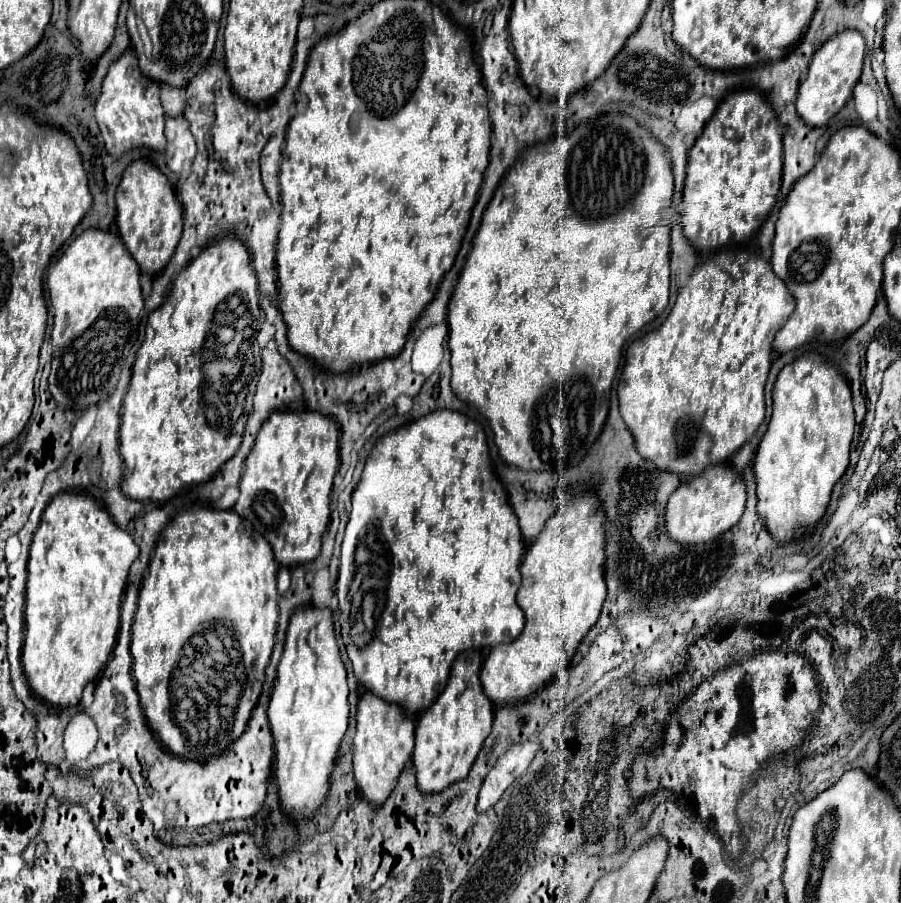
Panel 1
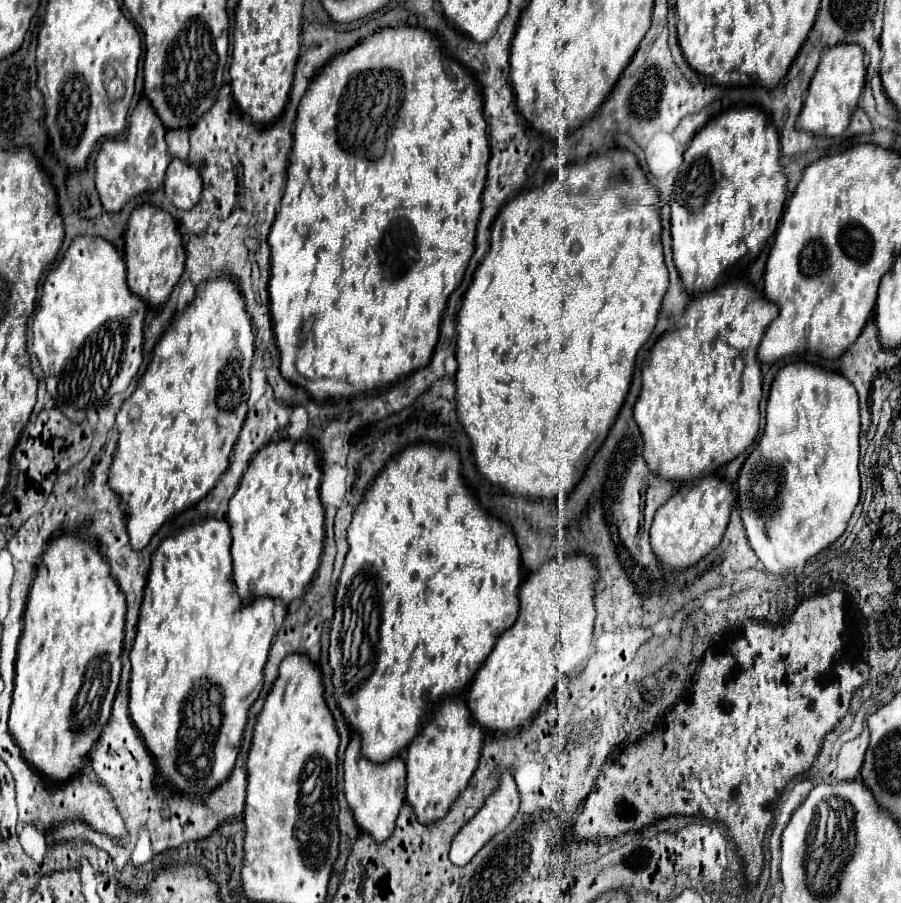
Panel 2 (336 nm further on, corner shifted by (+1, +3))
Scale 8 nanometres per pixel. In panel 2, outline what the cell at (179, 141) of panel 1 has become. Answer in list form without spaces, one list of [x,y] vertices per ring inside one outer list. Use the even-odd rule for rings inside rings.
[[[172,159],[166,173],[164,191],[172,197],[172,205],[176,209],[192,209],[200,201],[202,193],[200,173],[192,165],[180,159]]]

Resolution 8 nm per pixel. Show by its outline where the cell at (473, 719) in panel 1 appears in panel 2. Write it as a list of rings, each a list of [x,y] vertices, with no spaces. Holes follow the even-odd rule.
[[[456,697],[448,699],[434,715],[428,717],[428,723],[410,743],[406,755],[406,801],[412,805],[420,823],[430,825],[442,819],[464,791],[478,767],[482,737],[484,729],[476,723],[476,719],[472,719],[466,703]]]

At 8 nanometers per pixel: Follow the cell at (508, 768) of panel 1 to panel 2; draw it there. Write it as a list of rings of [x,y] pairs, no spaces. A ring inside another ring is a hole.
[[[504,773],[502,779],[500,779],[500,787],[490,795],[490,799],[484,803],[484,807],[460,829],[460,833],[454,837],[452,841],[452,849],[450,849],[450,861],[456,863],[456,865],[466,865],[470,863],[470,859],[500,831],[504,831],[512,819],[516,817],[520,809],[520,799],[518,799],[518,789],[516,789],[516,783],[512,779],[510,773]]]

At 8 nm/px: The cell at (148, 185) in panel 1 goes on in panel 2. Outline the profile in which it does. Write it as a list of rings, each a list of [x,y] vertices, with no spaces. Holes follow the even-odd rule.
[[[142,205],[134,209],[130,217],[128,229],[124,233],[124,243],[126,243],[126,269],[128,269],[130,291],[134,291],[150,307],[162,307],[168,301],[180,275],[184,273],[184,261],[186,261],[182,235],[178,231],[176,221],[170,217],[170,213],[164,213],[162,209]]]

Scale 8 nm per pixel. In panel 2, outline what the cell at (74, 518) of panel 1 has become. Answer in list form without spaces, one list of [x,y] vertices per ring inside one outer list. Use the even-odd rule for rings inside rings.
[[[68,533],[68,535],[60,535],[60,537],[52,539],[52,541],[48,543],[48,547],[46,547],[44,555],[42,555],[42,563],[38,565],[38,573],[36,573],[34,585],[32,585],[32,589],[30,589],[30,597],[28,597],[28,605],[26,605],[26,613],[24,613],[24,631],[22,631],[22,637],[20,637],[20,643],[18,643],[18,657],[16,657],[16,679],[14,679],[14,695],[12,695],[10,721],[8,721],[10,733],[12,733],[12,737],[16,739],[16,743],[18,743],[20,751],[22,751],[22,755],[26,757],[26,761],[28,761],[28,763],[32,763],[32,765],[34,765],[34,767],[40,771],[40,775],[48,777],[50,781],[64,783],[64,779],[72,779],[72,775],[76,775],[76,771],[82,771],[82,769],[84,769],[84,765],[88,763],[88,753],[90,753],[90,751],[92,751],[92,747],[98,743],[98,739],[100,739],[100,733],[102,733],[104,725],[106,725],[106,723],[108,723],[108,719],[110,719],[110,709],[112,709],[112,703],[114,703],[114,695],[116,695],[116,689],[118,689],[118,683],[120,683],[120,669],[122,669],[120,655],[122,655],[122,641],[124,641],[124,617],[126,617],[126,599],[124,599],[122,591],[118,589],[116,581],[112,579],[112,575],[110,575],[110,567],[108,567],[108,563],[102,559],[102,555],[100,555],[98,547],[96,547],[94,543],[88,543],[88,541],[84,541],[84,539],[82,539],[78,533]],[[76,713],[78,713],[78,715],[84,715],[84,717],[96,717],[96,719],[92,719],[92,723],[90,723],[90,725],[84,725],[84,727],[74,727],[74,725],[72,725],[72,717],[76,717]]]

